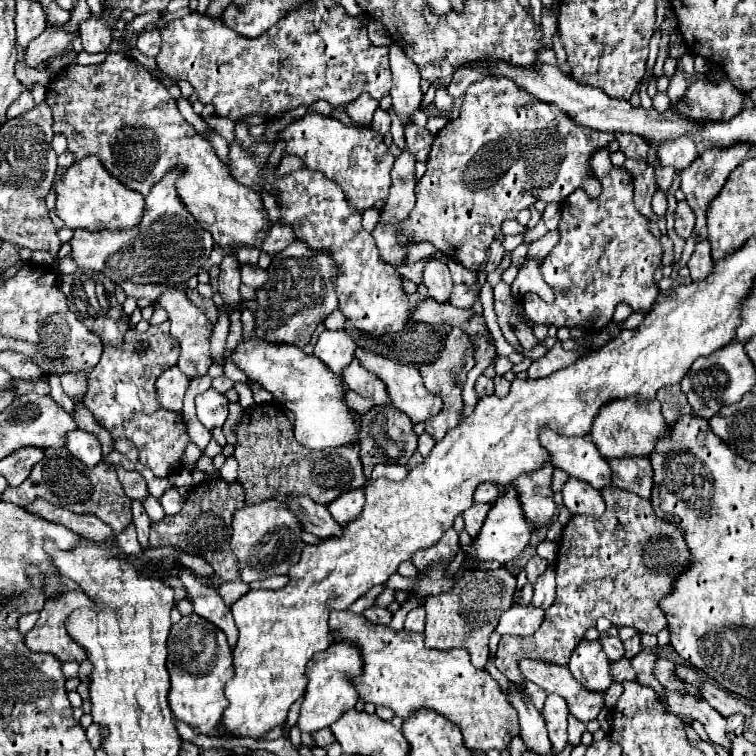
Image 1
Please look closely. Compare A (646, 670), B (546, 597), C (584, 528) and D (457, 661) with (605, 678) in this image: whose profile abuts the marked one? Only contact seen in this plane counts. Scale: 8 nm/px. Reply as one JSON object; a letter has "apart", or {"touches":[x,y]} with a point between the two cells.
{"A":"apart","B":"apart","C":{"touches":[572,652]},"D":"apart"}

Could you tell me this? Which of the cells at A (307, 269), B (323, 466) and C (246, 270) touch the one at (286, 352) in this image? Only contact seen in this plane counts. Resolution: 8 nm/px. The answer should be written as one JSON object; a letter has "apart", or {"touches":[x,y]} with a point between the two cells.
{"A":{"touches":[278,344]},"B":{"touches":[317,449]},"C":"apart"}

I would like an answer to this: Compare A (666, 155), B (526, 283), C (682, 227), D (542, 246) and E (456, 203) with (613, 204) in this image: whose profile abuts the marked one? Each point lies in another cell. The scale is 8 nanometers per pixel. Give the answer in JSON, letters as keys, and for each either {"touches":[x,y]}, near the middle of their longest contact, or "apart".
{"A":"apart","B":{"touches":[538,294]},"C":"apart","D":{"touches":[554,246]},"E":{"touches":[590,175]}}

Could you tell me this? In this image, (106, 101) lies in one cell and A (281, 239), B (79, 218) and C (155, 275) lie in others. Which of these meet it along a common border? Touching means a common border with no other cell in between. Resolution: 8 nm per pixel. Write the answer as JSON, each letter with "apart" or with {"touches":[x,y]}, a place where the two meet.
{"A":{"touches":[265,237]},"B":{"touches":[112,174]},"C":{"touches":[182,202]}}

